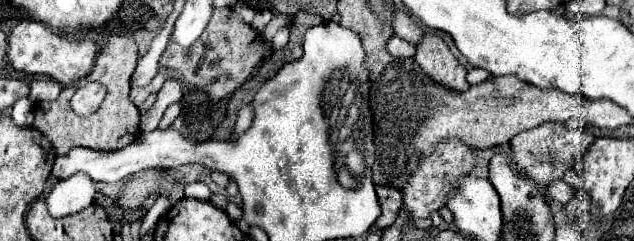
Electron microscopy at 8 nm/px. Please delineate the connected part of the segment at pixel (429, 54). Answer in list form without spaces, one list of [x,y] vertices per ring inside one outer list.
[[[423,34],[421,42],[417,44],[415,60],[421,70],[435,82],[459,92],[469,88],[469,82],[465,80],[467,70],[459,64],[459,60],[439,36]]]

